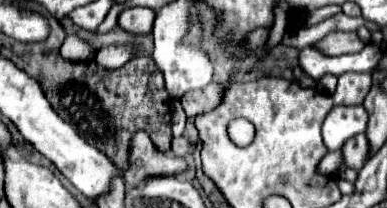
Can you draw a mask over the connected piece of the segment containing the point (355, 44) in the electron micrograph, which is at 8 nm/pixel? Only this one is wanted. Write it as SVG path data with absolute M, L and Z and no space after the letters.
M333 31L329 35L325 35L317 47L327 53L327 55L345 55L345 53L359 53L365 43L359 39L359 35L355 31L345 33L345 31Z

